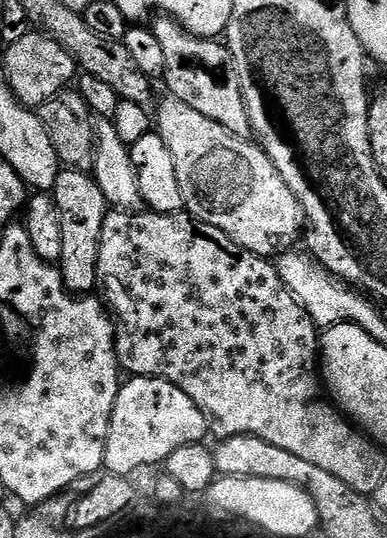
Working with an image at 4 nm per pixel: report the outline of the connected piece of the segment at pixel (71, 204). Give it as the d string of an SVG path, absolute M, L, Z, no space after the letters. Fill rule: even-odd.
M84 169L61 170L50 194L56 203L62 227L62 253L58 264L60 276L73 295L87 296L97 290L96 270L98 269L100 238L110 204L106 201L102 189L96 184L95 178Z

